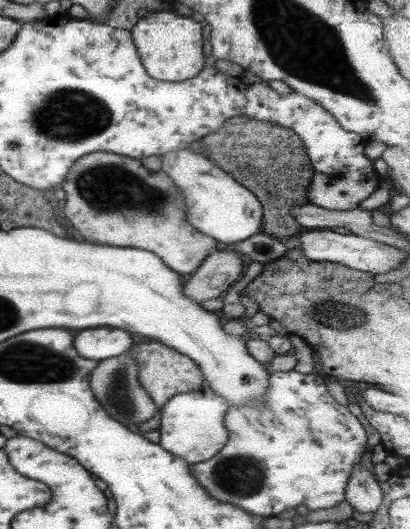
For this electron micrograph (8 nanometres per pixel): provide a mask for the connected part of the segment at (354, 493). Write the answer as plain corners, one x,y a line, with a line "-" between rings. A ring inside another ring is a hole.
360,462
352,468
344,492
344,501
360,513
374,513
380,507
383,492
379,489
372,472
368,472

